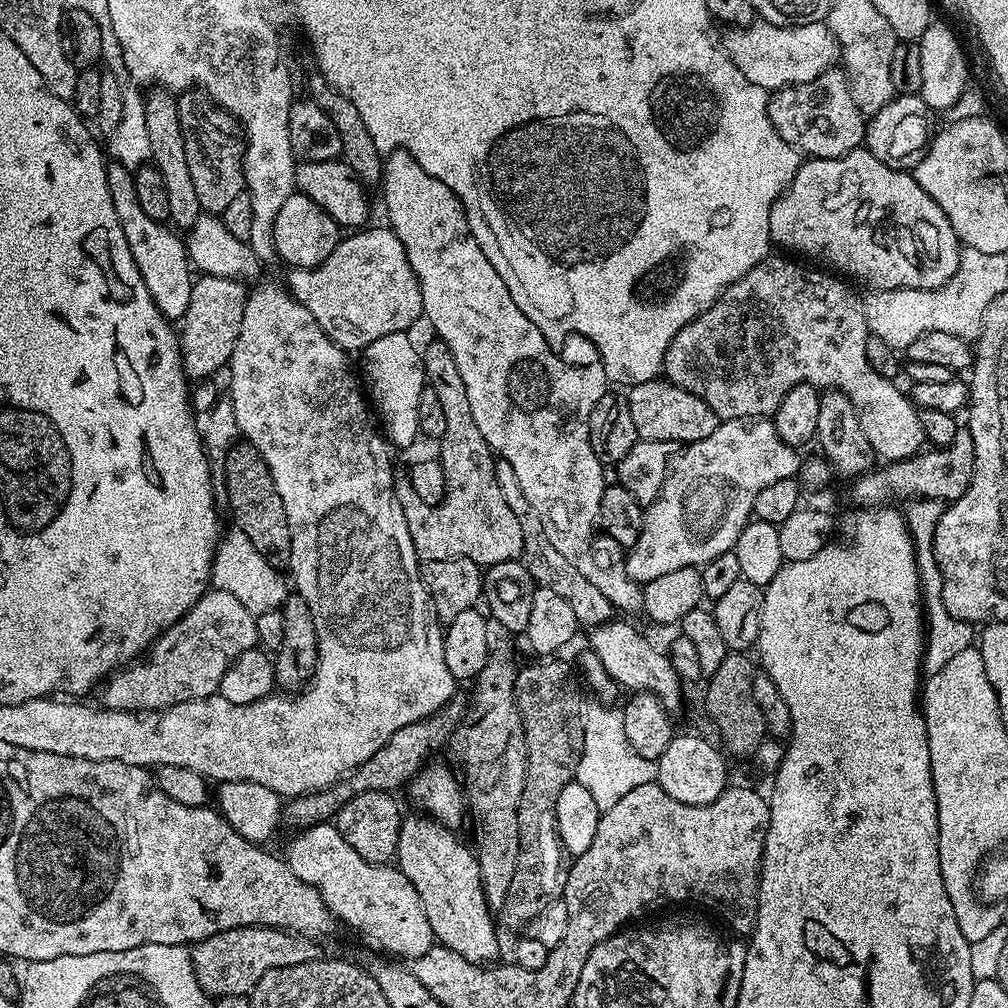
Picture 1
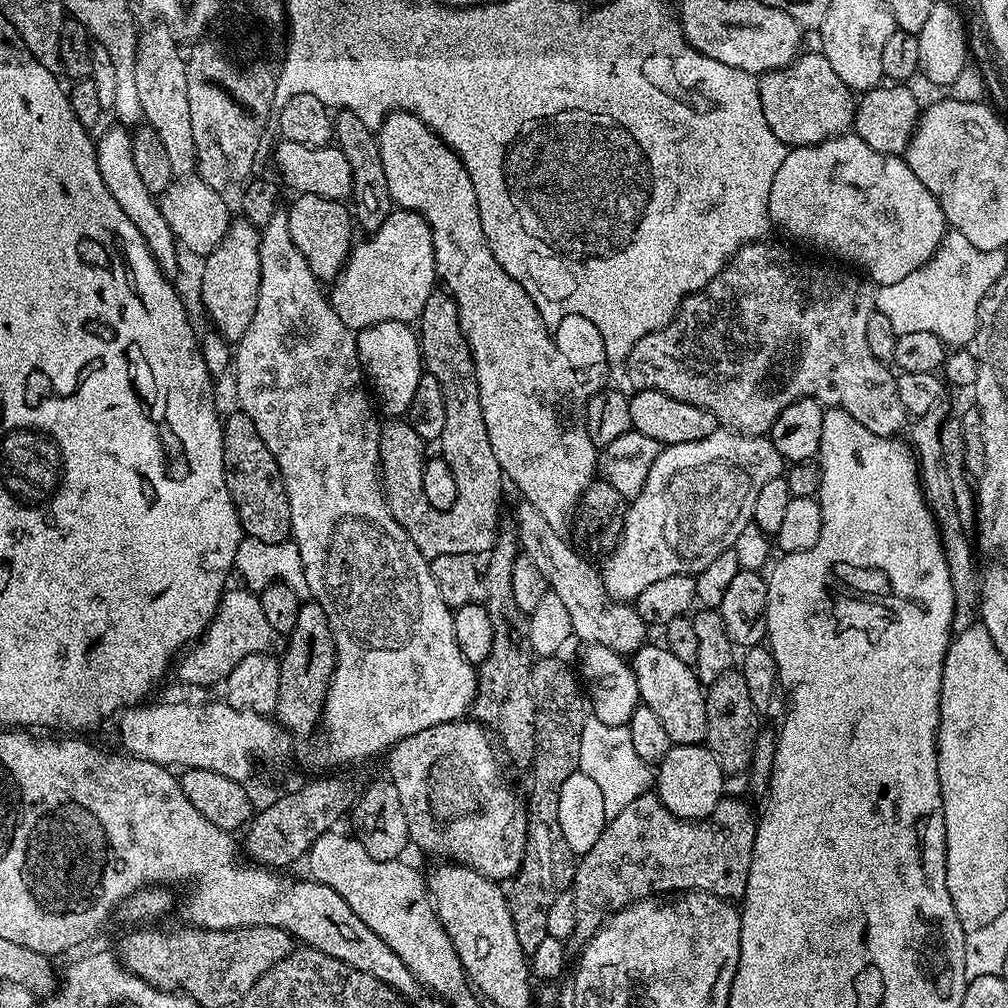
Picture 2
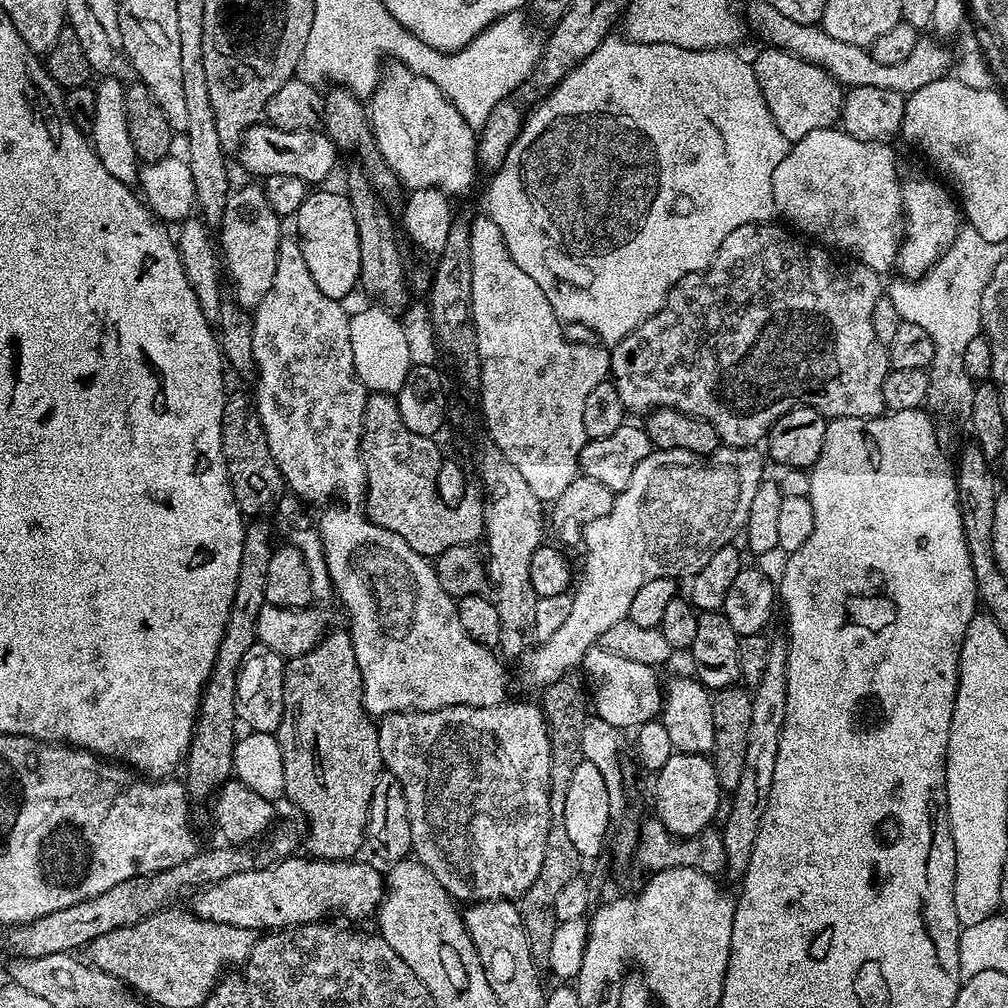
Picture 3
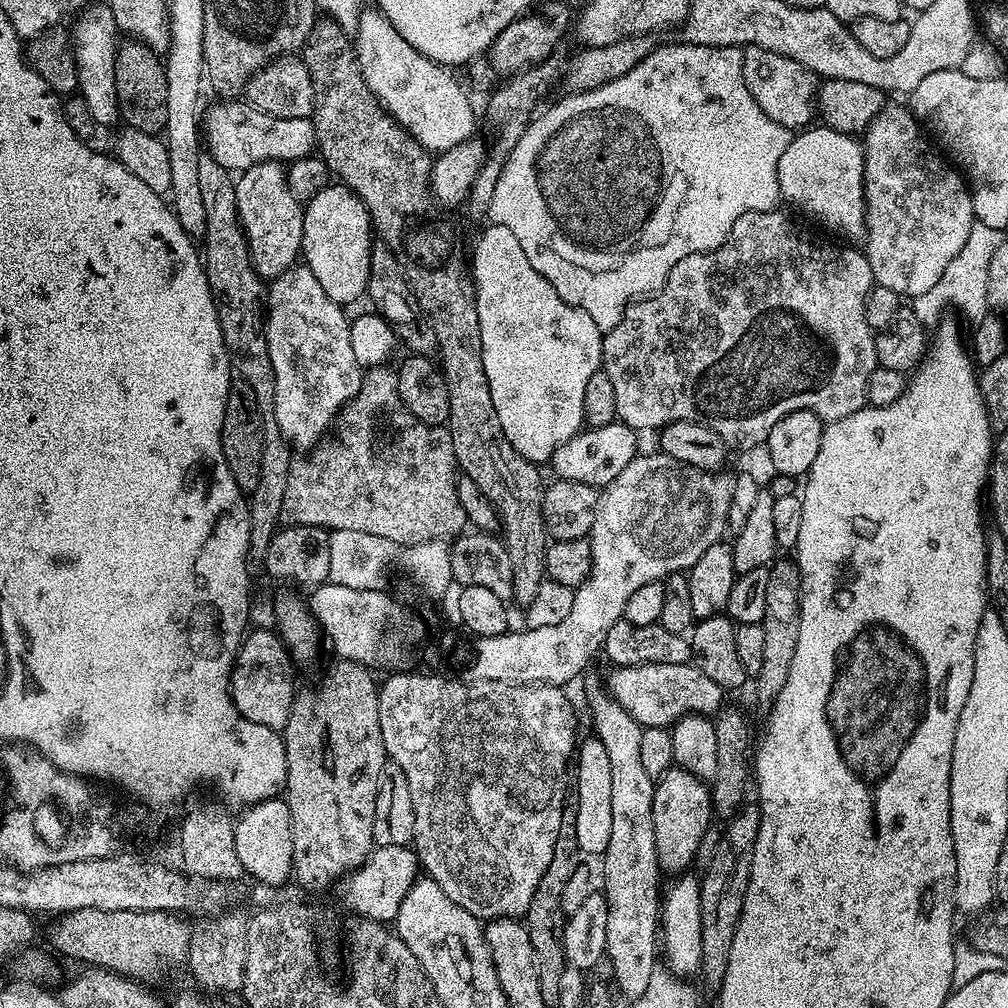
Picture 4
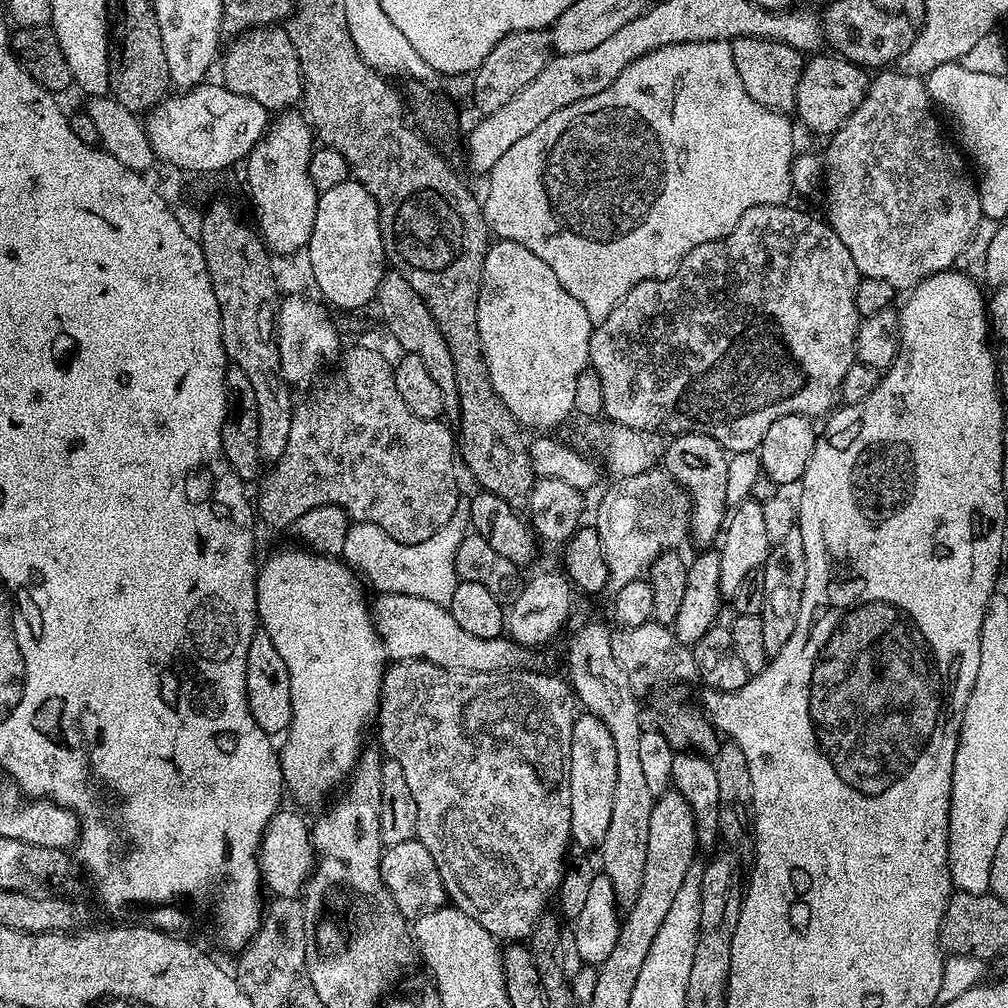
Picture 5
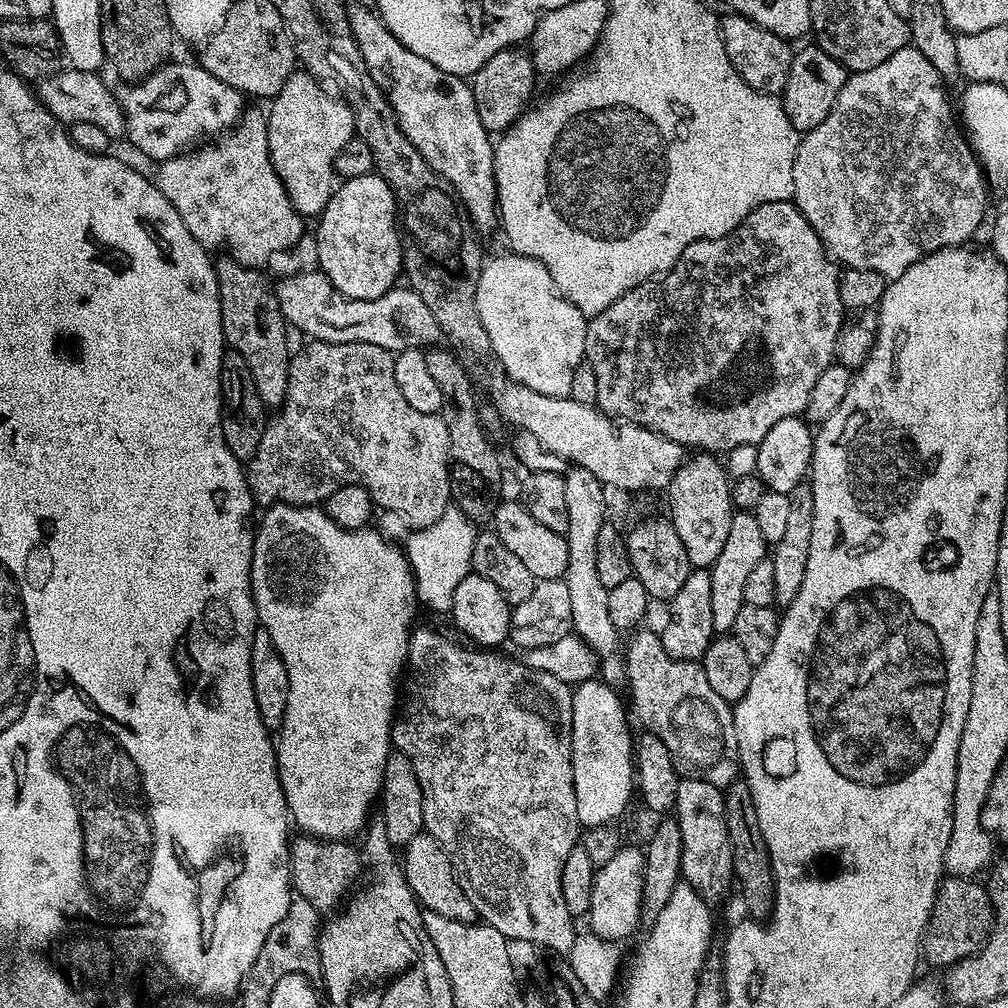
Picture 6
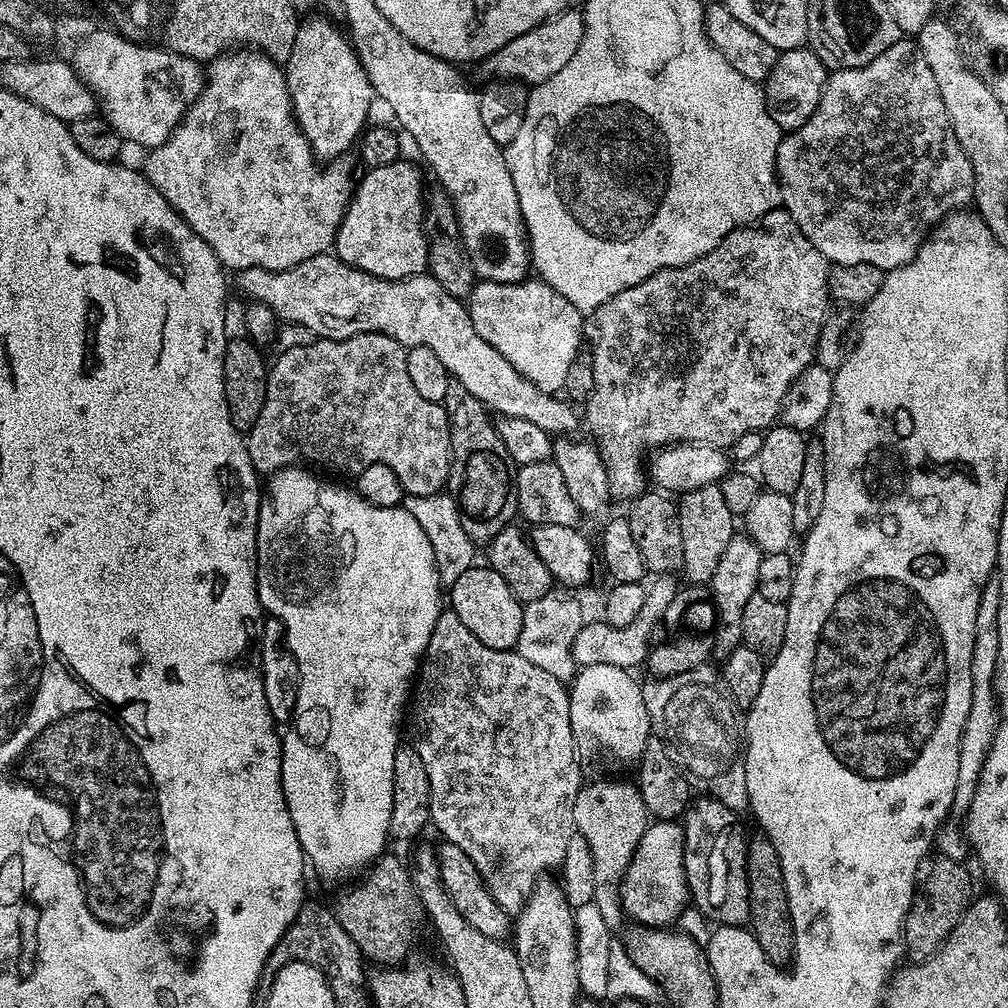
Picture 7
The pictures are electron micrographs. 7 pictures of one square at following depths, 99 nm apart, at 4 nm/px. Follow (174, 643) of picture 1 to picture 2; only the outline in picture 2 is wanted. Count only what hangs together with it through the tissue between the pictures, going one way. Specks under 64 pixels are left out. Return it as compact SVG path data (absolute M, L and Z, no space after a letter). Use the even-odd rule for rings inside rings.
M239 587L233 592L232 589L225 591L208 629L179 657L174 676L176 672L182 683L197 684L200 688L208 688L216 683L219 685L228 679L230 670L234 670L242 658L250 654L272 654L277 651L282 636L270 626L259 595L247 587Z

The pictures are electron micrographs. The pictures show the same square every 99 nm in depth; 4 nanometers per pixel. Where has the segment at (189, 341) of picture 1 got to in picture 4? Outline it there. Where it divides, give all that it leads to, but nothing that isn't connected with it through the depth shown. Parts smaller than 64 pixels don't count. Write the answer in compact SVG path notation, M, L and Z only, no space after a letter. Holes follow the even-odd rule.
M278 160L262 162L258 166L250 166L245 172L239 173L236 180L236 205L238 206L238 218L244 231L244 237L248 243L248 249L252 255L252 265L265 282L276 280L287 268L301 259L302 253L302 222L304 210L301 201L294 198L288 189L288 174L285 165Z

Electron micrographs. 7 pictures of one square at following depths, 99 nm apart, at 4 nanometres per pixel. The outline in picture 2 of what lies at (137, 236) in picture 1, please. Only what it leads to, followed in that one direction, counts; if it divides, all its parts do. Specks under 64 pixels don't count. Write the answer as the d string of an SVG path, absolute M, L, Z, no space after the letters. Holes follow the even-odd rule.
M114 124L108 129L94 146L93 159L98 162L100 181L106 185L108 193L113 195L115 204L122 207L122 212L130 218L134 226L138 227L151 251L152 256L159 262L160 269L165 275L172 276L178 268L178 254L180 255L176 236L170 230L169 223L163 218L160 205L155 197L152 197L146 186L143 185L139 171L135 168L132 135L127 127Z

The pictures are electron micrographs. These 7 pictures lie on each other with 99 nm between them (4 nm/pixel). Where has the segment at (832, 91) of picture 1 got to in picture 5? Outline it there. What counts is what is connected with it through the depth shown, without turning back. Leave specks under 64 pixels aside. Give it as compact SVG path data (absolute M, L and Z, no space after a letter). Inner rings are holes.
M739 36L731 41L731 46L734 66L738 70L738 78L742 78L742 86L746 86L746 94L770 110L781 114L791 113L796 106L798 80L802 78L805 57L782 42L753 36Z

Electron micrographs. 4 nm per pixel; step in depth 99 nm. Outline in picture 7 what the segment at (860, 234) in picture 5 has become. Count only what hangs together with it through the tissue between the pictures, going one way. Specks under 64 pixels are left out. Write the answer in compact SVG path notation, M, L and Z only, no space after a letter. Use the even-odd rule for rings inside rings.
M901 38L897 44L890 46L890 50L882 50L882 54L878 54L874 62L866 62L866 66L842 68L829 75L814 114L810 114L810 118L801 128L785 135L776 148L776 179L782 193L783 207L792 215L804 237L827 258L829 265L845 268L867 266L891 270L909 264L914 254L924 245L924 241L929 239L932 229L944 217L967 209L976 194L974 170L950 126L950 114L946 114L942 94L938 94L938 82L934 82L934 72L930 70L930 66L926 66L926 58L922 58L920 47L908 38Z

